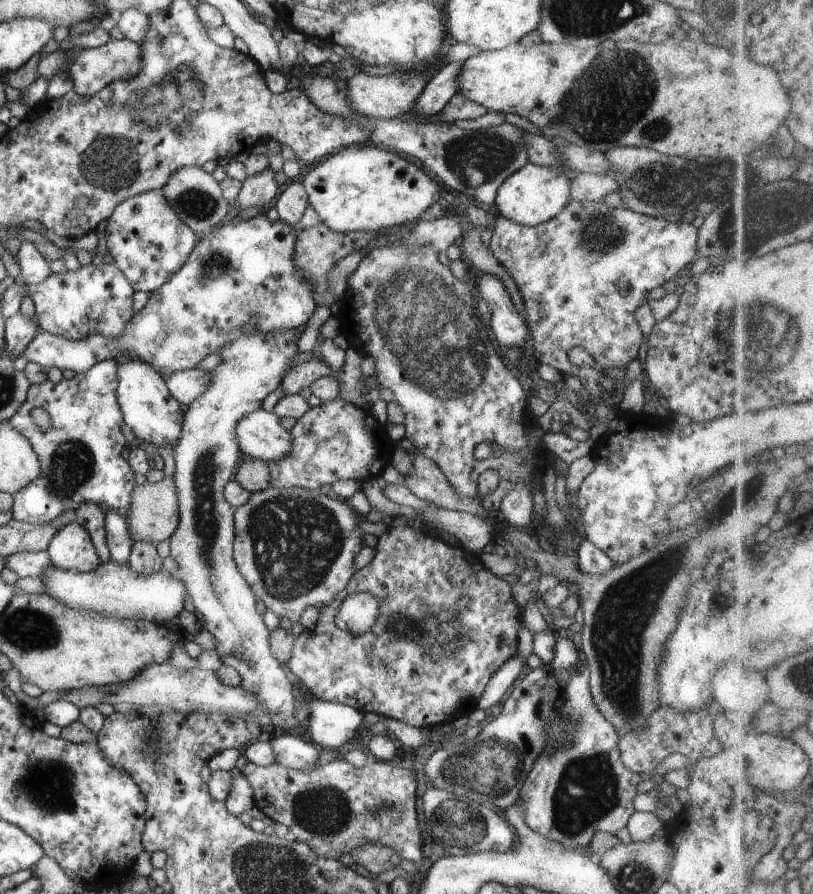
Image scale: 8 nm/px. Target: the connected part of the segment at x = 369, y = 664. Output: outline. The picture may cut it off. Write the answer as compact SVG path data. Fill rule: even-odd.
M386 517L384 519L386 531L377 538L375 547L376 554L374 554L374 558L360 570L355 570L352 578L350 578L348 584L346 584L345 590L339 592L330 604L326 604L324 608L319 610L319 618L315 628L313 630L304 629L304 631L295 638L295 642L292 646L292 656L290 656L290 660L286 662L285 667L289 668L299 678L300 682L310 690L313 697L345 704L362 711L364 714L379 714L413 727L429 728L446 723L449 720L467 716L477 708L478 701L480 700L480 696L484 694L488 680L492 678L492 675L506 660L512 658L516 655L516 652L522 648L519 632L522 630L521 622L523 613L520 612L520 605L514 600L510 588L511 586L490 570L485 569L479 556L469 554L461 546L444 542L442 539L432 534L416 532L408 521L409 520L404 517ZM356 592L368 592L368 594L372 594L372 596L378 600L378 604L380 604L380 614L378 614L376 624L372 626L366 634L362 634L362 636L354 636L354 634L348 634L348 632L340 630L340 628L335 625L334 620L334 618L336 618L336 612L338 612L338 608L340 608L340 604L344 602L345 596L352 596L352 594L356 594Z

